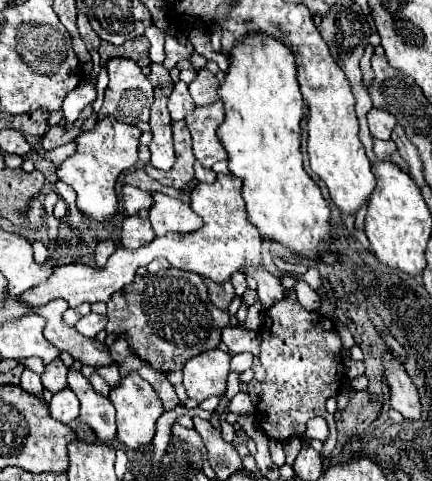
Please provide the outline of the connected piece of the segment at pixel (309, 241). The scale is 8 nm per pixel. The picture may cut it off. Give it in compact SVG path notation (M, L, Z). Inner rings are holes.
M253 34L249 36L249 40L243 40L241 44L237 44L237 48L233 48L233 56L229 58L231 66L229 66L229 72L227 72L227 78L225 82L219 86L219 98L223 100L225 104L225 120L223 124L217 128L217 136L219 140L225 144L225 150L229 154L229 170L231 174L239 176L243 180L243 198L245 198L245 204L247 204L247 218L249 222L259 230L259 234L263 238L269 238L285 248L291 248L297 256L303 256L303 258L317 258L317 250L325 244L325 242L331 242L331 222L329 222L329 204L327 200L323 198L321 194L321 188L315 184L315 180L305 172L303 168L303 156L301 156L301 118L303 118L303 98L301 98L301 92L299 92L299 84L297 84L297 78L295 78L295 58L293 54L289 52L289 48L285 48L281 42L273 40L273 38L267 38L267 36L261 36L261 34Z

